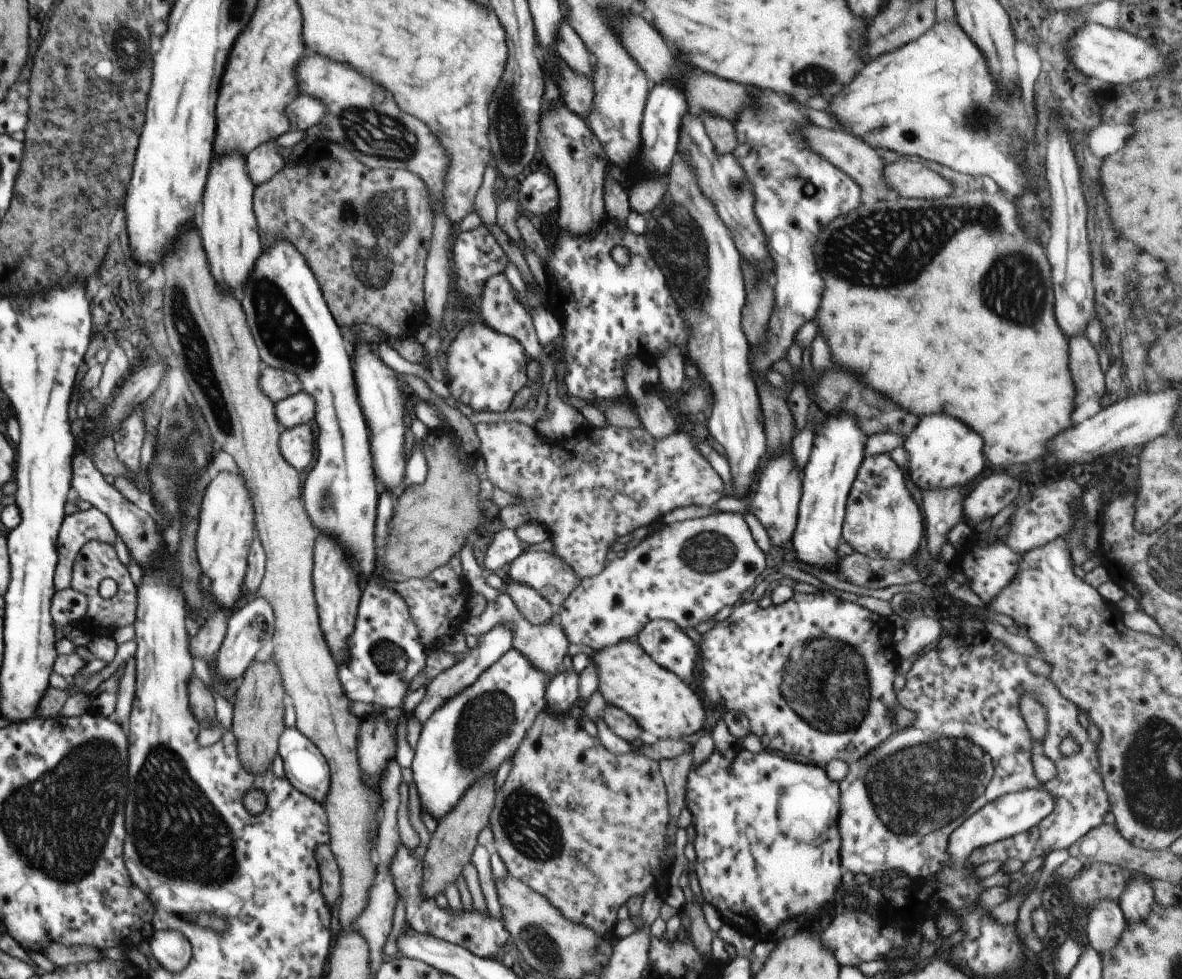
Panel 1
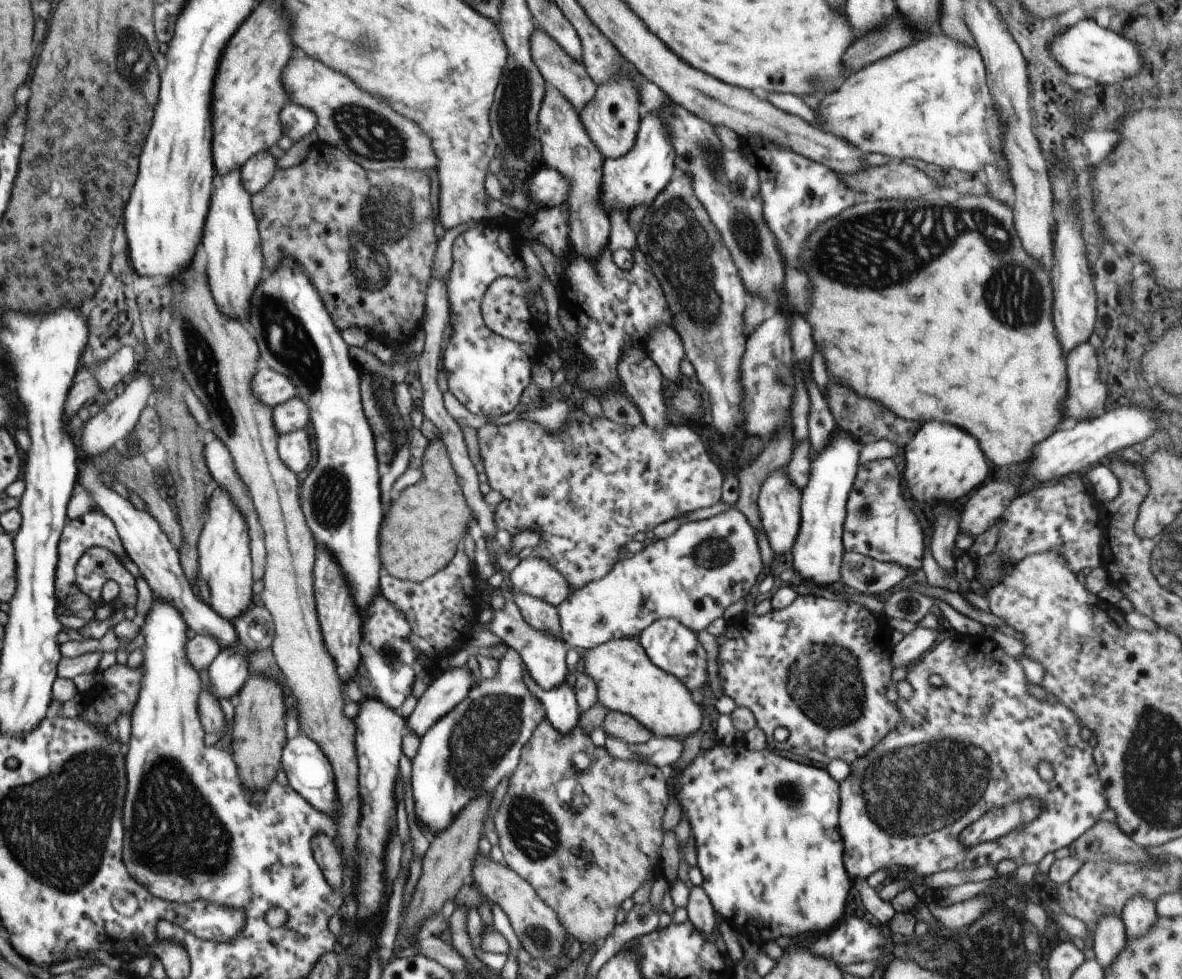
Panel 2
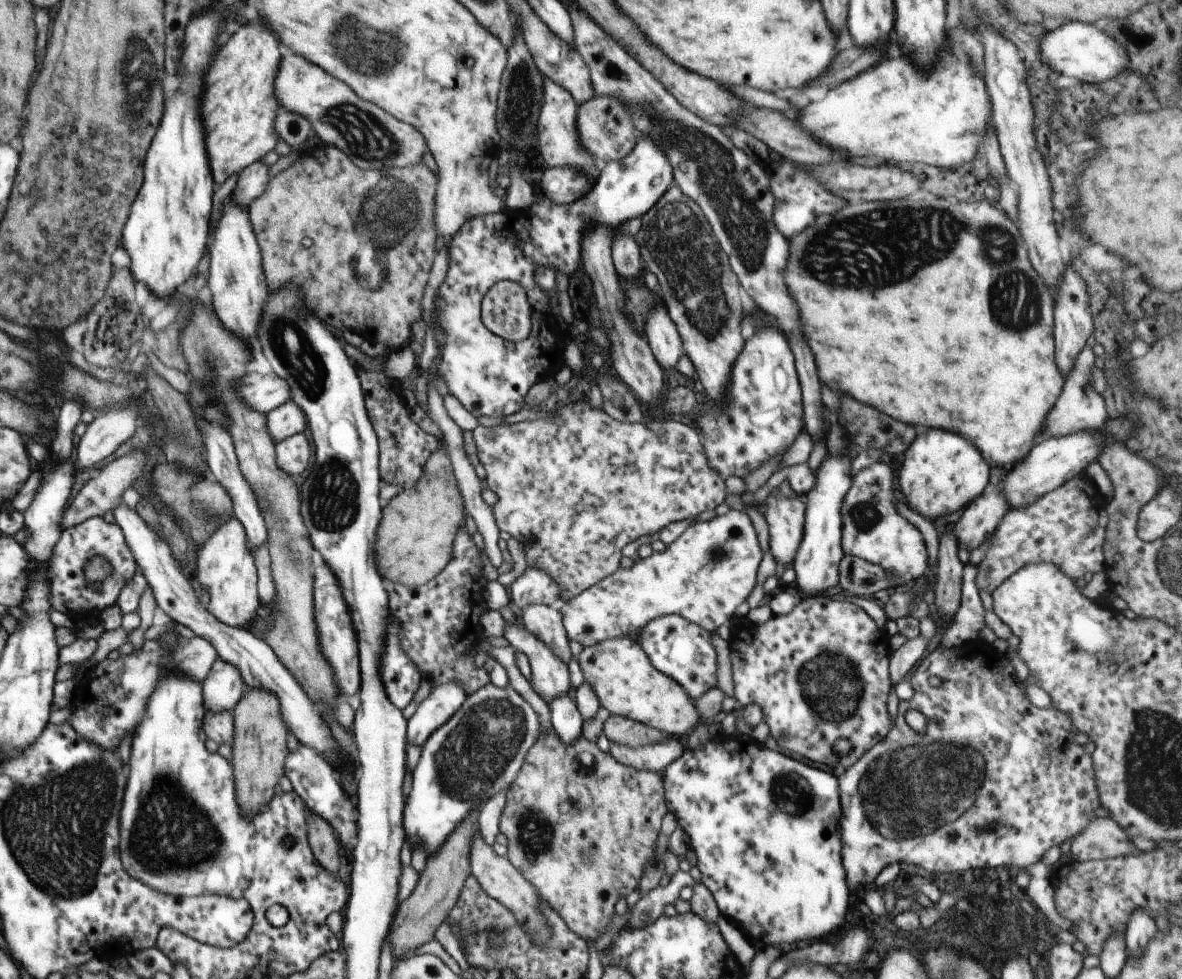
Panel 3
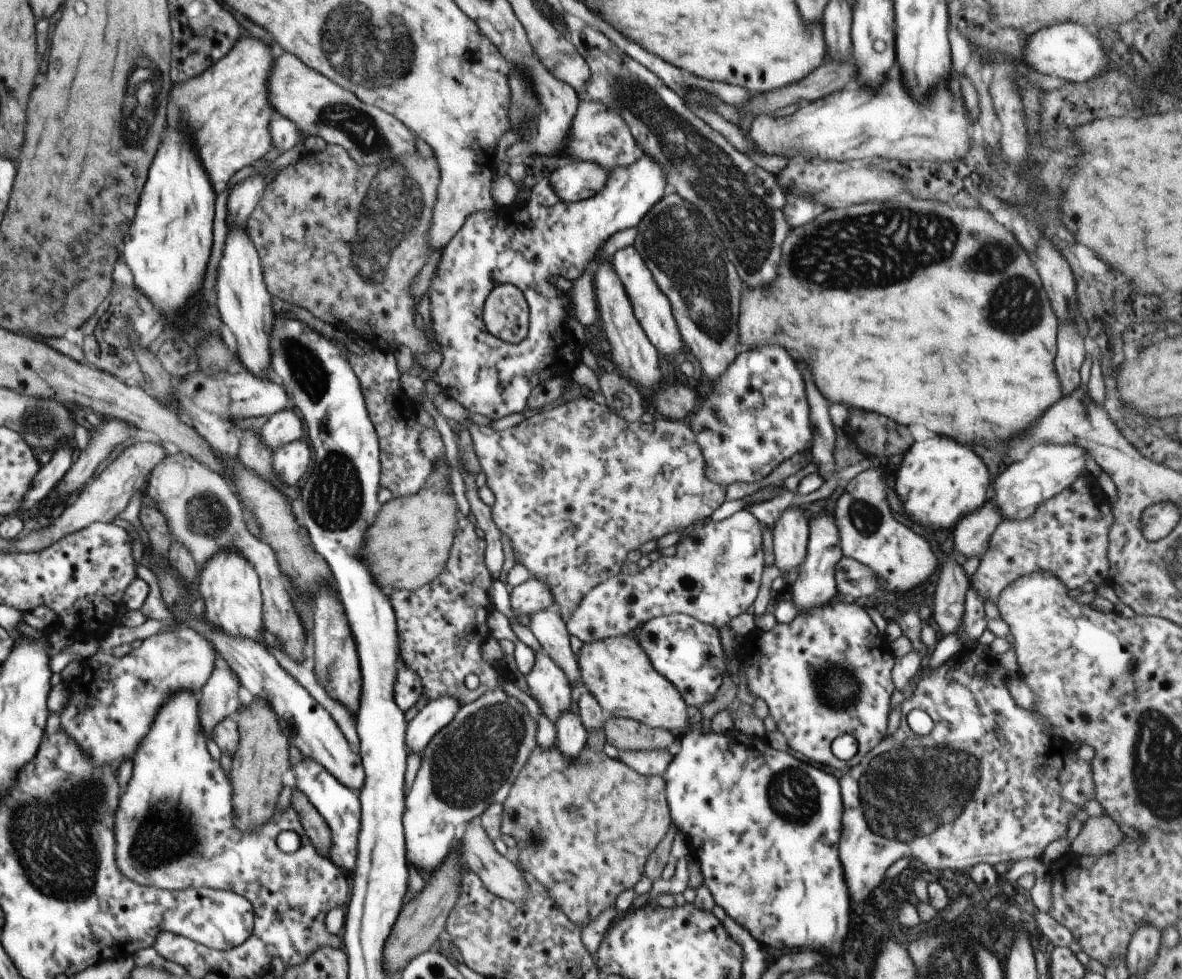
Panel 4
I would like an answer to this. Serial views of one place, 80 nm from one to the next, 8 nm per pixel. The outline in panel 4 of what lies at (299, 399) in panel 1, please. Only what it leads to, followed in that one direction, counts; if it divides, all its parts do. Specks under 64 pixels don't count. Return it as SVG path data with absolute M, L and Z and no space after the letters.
M291 406L272 414L260 430L260 440L270 446L270 450L287 446L304 434L304 426Z

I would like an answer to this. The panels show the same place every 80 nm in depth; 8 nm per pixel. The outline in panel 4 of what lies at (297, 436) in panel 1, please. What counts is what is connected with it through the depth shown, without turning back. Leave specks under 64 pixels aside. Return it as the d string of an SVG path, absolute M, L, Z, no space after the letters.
M294 440L287 446L273 451L273 466L276 476L286 486L296 486L310 466L310 448L304 440Z

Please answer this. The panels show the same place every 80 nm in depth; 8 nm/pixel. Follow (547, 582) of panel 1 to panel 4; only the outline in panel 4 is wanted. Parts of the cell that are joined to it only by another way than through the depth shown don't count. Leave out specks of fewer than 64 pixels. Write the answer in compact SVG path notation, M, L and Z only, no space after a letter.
M530 575L526 582L511 588L510 592L512 612L516 620L526 621L540 610L554 608L554 596L550 588L536 576Z

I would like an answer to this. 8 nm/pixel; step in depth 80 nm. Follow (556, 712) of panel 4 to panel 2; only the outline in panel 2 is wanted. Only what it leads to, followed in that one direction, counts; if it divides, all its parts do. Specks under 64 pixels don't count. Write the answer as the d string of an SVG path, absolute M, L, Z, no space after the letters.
M507 601L505 608L500 611L494 610L494 617L492 623L488 628L481 623L476 626L478 630L488 629L493 632L497 637L500 637L510 649L514 649L520 658L524 661L525 668L531 674L531 677L539 684L544 690L555 689L558 685L566 682L568 676L568 667L566 665L566 652L570 648L562 638L553 637L551 634L537 631L535 628L522 618L519 608L516 603Z

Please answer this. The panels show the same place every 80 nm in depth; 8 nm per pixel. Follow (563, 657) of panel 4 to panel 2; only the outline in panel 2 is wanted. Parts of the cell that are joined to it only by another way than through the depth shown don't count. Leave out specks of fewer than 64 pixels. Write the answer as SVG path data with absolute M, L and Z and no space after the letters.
M514 592L512 598L519 608L522 618L530 627L535 628L537 631L551 634L553 637L561 638L561 626L557 607L532 595L520 592Z

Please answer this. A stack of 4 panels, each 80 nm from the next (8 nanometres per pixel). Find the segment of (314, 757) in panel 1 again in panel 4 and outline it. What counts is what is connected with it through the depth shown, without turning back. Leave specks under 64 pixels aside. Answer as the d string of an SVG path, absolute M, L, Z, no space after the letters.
M303 756L301 762L294 765L294 777L296 788L306 794L306 798L312 802L312 806L326 820L332 836L332 848L328 852L329 860L341 870L348 872L356 868L357 843L360 833L360 800L354 792L343 786L322 764L314 762L314 758Z

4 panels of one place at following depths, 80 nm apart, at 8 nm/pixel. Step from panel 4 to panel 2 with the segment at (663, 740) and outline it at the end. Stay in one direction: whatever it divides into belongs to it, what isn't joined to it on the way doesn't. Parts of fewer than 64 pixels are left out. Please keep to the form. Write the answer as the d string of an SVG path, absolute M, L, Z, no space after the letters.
M609 711L605 716L602 728L607 735L633 745L648 742L654 737L651 730L648 730L635 718L620 711Z

